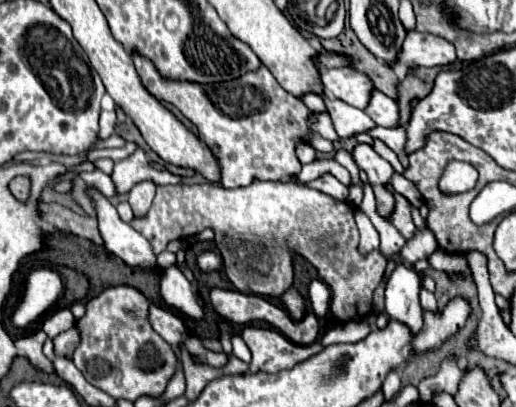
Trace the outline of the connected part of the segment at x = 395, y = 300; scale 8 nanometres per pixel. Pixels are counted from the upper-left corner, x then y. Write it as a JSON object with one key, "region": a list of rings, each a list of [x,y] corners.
{"region":[[[398,264],[386,282],[386,314],[408,326],[412,334],[422,330],[422,308],[418,302],[420,276],[404,264]]]}

